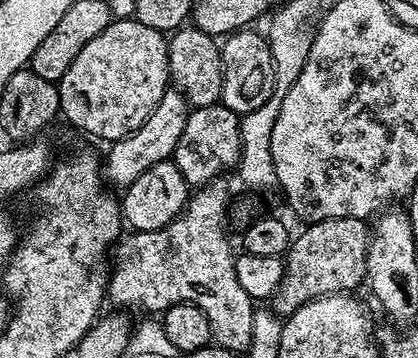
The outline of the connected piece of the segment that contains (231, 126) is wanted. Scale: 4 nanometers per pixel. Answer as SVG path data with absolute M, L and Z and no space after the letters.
M221 103L192 108L178 139L174 159L190 186L203 186L220 178L227 168L235 169L240 163L240 117Z

